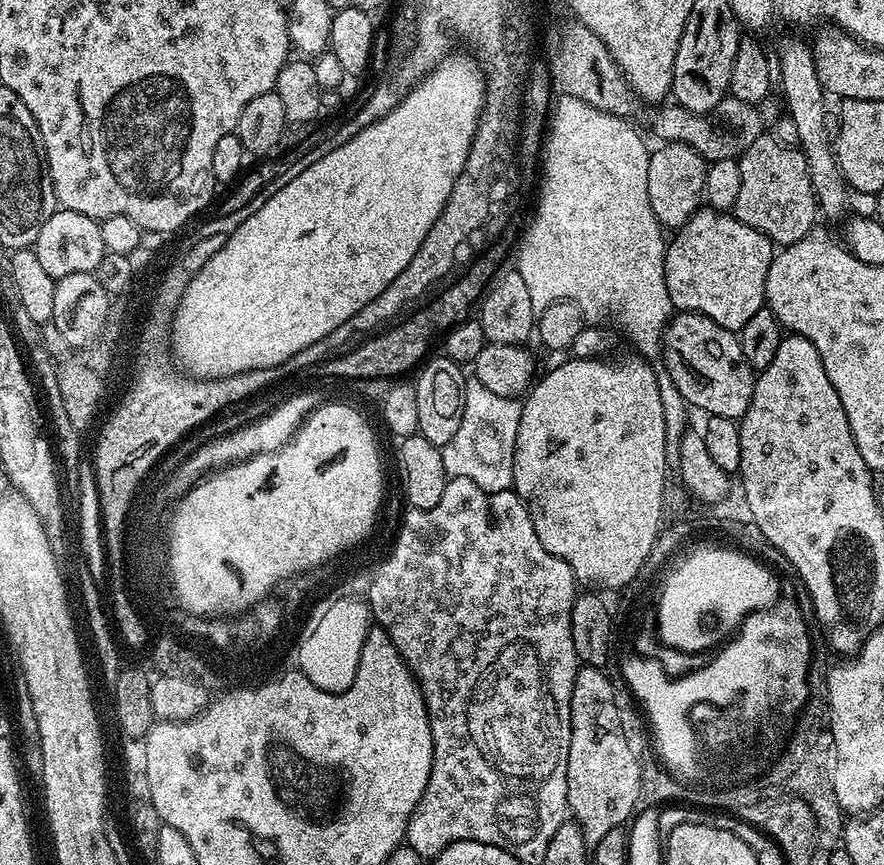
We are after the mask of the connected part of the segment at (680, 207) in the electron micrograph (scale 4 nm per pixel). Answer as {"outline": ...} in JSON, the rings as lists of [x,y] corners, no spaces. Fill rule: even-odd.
{"outline":[[[661,143],[653,147],[646,170],[646,194],[650,194],[650,210],[665,229],[675,230],[693,216],[701,207],[705,195],[705,180],[709,165],[700,157],[700,151],[691,144]]]}

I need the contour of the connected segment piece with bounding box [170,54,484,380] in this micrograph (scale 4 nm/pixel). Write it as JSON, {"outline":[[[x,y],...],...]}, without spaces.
{"outline":[[[456,54],[445,56],[385,117],[366,126],[352,140],[307,167],[298,178],[294,178],[294,182],[278,190],[278,194],[274,194],[270,202],[262,206],[262,210],[254,210],[254,214],[250,214],[246,222],[242,222],[234,231],[227,233],[223,241],[225,244],[216,253],[211,253],[207,257],[205,263],[200,265],[199,271],[190,280],[177,308],[175,321],[171,325],[171,349],[180,368],[190,375],[196,375],[198,380],[221,380],[224,376],[240,374],[250,368],[279,369],[280,363],[290,361],[290,350],[296,352],[296,348],[304,348],[304,344],[316,340],[316,336],[324,336],[324,332],[328,332],[328,328],[336,328],[336,324],[340,324],[344,316],[352,316],[352,312],[356,312],[356,308],[360,308],[364,300],[372,300],[376,292],[382,294],[380,288],[384,288],[388,280],[397,280],[407,272],[412,259],[419,256],[420,248],[427,241],[434,222],[442,214],[446,188],[450,186],[456,171],[459,171],[464,152],[468,152],[472,139],[476,136],[478,123],[473,107],[477,105],[484,72],[470,56],[469,58]]]}

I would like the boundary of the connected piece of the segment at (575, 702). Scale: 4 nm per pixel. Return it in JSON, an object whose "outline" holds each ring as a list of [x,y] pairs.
{"outline":[[[581,667],[574,678],[570,702],[570,754],[566,766],[568,811],[579,824],[584,840],[594,846],[610,830],[627,825],[639,802],[640,762],[624,733],[624,720],[616,705],[613,677],[604,668]]]}

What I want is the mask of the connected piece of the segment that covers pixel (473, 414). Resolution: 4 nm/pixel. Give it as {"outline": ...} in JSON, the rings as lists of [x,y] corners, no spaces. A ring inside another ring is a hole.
{"outline":[[[465,379],[462,422],[454,438],[440,448],[442,466],[448,477],[470,478],[474,486],[482,486],[487,492],[509,491],[514,478],[514,454],[521,418],[522,403],[517,397],[493,394],[482,382]]]}

